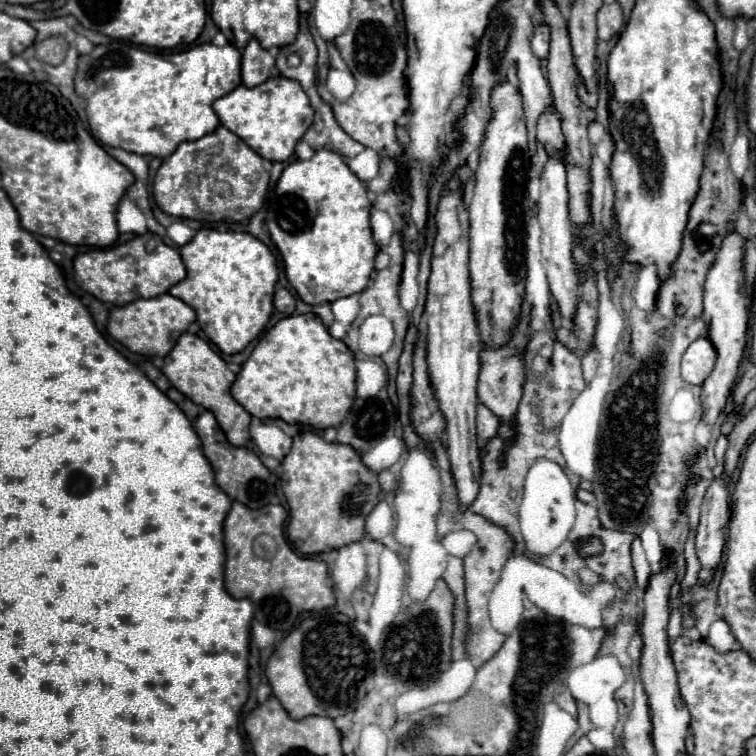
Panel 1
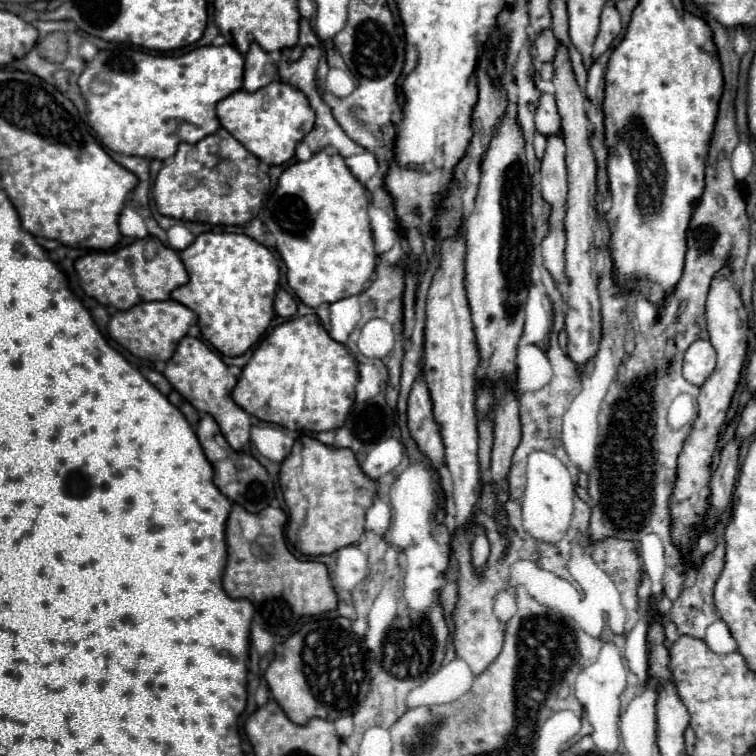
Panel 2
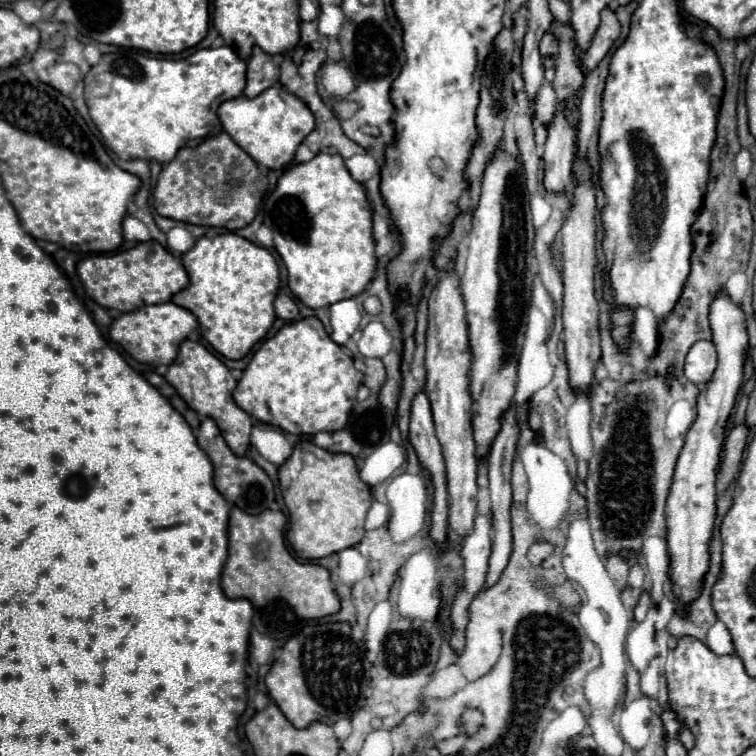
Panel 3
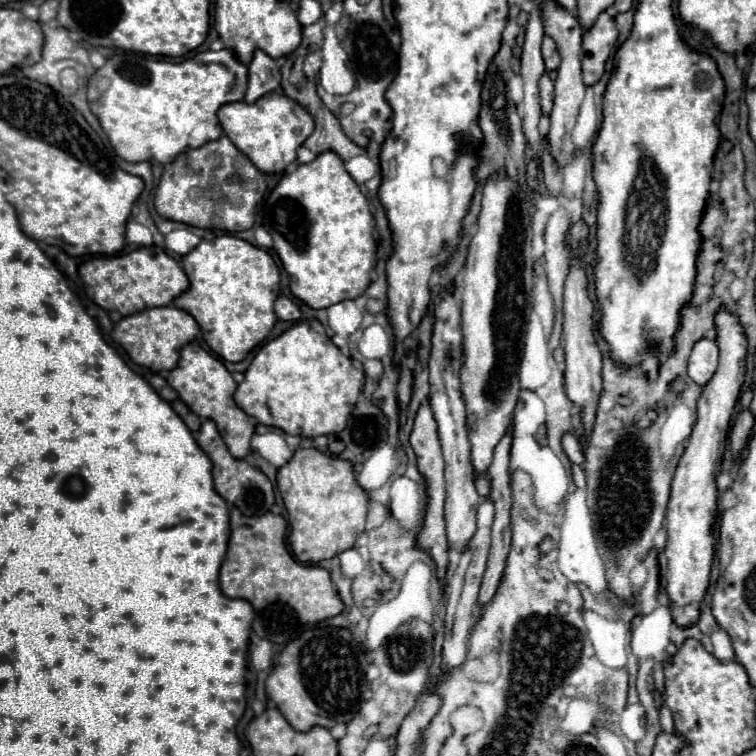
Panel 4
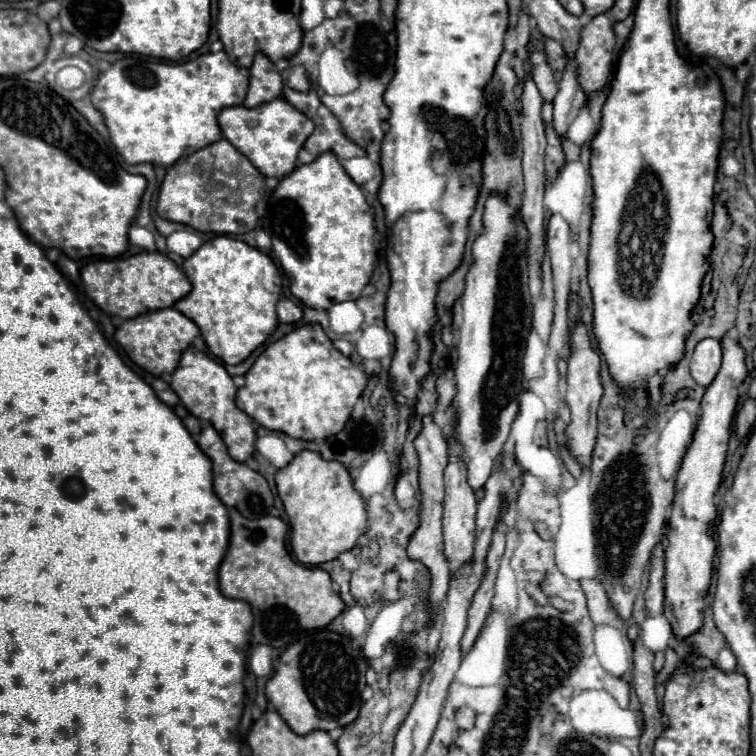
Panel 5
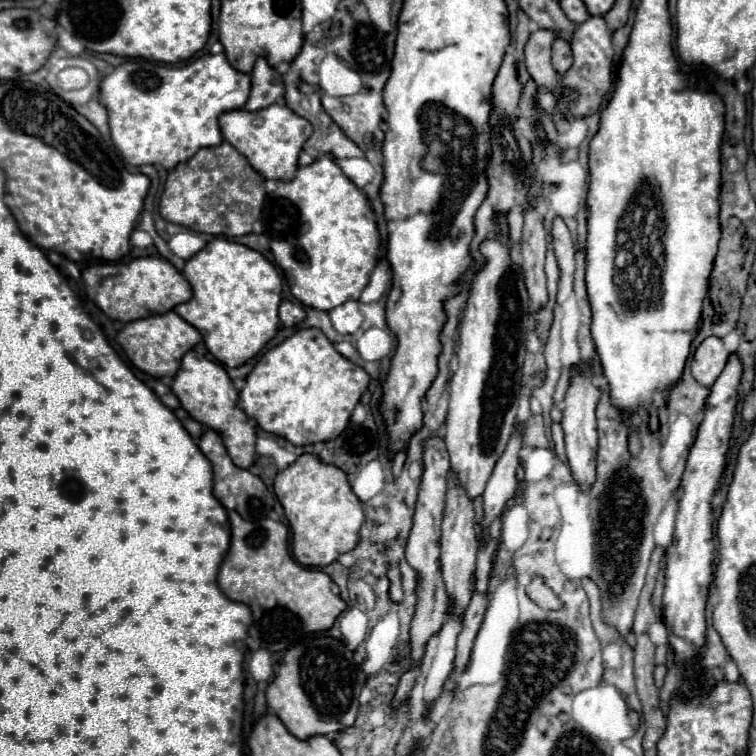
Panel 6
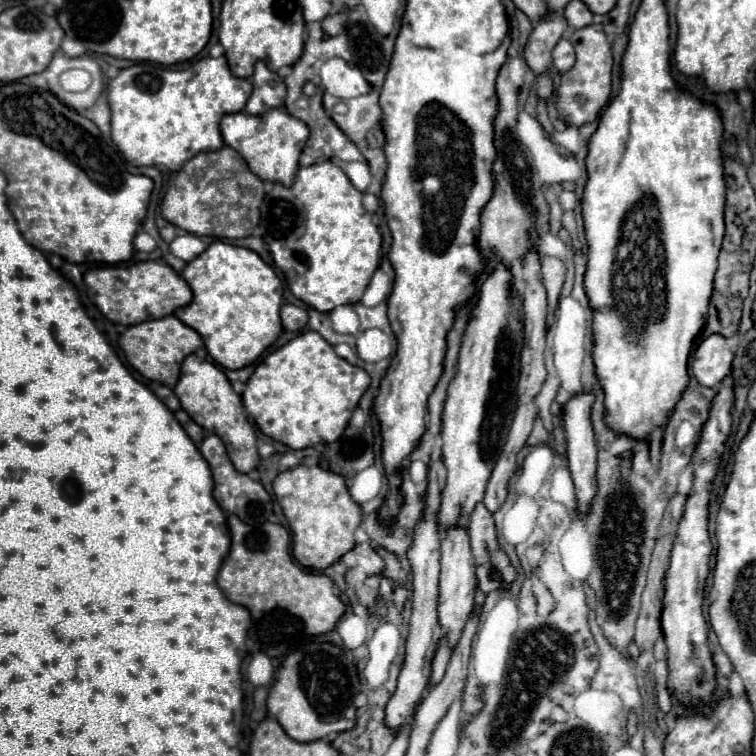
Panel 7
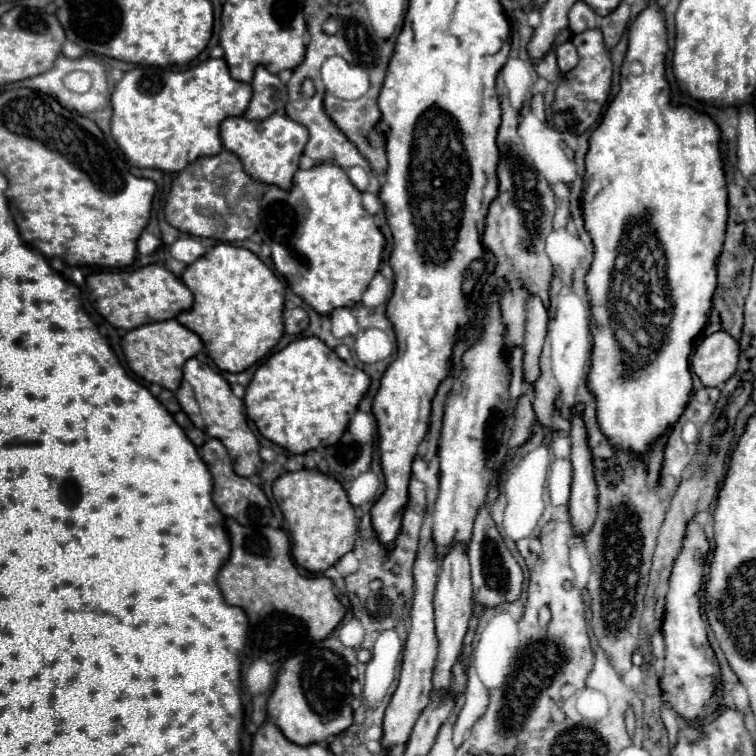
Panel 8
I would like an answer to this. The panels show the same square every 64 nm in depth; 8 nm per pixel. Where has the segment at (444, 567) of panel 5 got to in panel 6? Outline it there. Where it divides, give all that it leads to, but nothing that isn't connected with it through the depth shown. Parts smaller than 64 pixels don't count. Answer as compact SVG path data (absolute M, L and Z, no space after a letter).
M430 436L424 442L424 472L422 472L422 482L420 482L420 494L416 502L416 514L414 514L414 526L408 538L406 546L406 560L412 568L418 570L420 574L420 586L418 586L418 604L416 604L416 614L412 620L412 630L410 630L410 644L412 644L412 662L414 666L400 678L396 696L394 696L394 706L410 698L410 692L420 676L420 662L424 658L424 648L434 632L440 630L444 618L446 618L446 608L448 608L448 592L442 580L440 572L440 524L442 524L442 512L444 512L444 498L446 498L446 476L450 472L450 460L448 460L448 450L446 444L440 436Z

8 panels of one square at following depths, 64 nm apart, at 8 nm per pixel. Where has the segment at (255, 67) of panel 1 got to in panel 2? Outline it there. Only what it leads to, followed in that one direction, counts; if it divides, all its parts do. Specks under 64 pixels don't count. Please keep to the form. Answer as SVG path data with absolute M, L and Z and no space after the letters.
M256 42L250 44L250 50L244 56L244 90L256 92L258 88L270 84L276 76L266 72L266 66L272 64L272 58L268 52L264 52Z

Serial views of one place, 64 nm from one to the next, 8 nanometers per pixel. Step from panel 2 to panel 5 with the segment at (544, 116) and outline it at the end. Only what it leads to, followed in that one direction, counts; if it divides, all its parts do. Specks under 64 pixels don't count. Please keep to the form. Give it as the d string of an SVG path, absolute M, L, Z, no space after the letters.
M540 36L538 42L538 50L530 54L530 62L532 62L532 74L534 74L534 82L544 98L544 102L552 102L556 92L558 92L558 82L554 80L554 74L546 62L546 54L544 54L544 38Z

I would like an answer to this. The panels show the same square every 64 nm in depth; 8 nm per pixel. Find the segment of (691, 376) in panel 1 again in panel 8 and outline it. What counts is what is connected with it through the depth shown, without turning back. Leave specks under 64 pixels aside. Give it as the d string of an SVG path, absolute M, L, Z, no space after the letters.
M714 332L698 344L690 364L704 386L720 386L736 372L738 342L726 332Z

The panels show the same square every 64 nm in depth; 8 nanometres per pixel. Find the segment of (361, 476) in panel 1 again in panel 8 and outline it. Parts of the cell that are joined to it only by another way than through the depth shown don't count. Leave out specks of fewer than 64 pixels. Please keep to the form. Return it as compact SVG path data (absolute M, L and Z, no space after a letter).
M318 470L284 472L272 484L274 498L283 514L283 528L292 543L292 558L308 572L324 572L354 548L358 536L356 508L338 480Z

